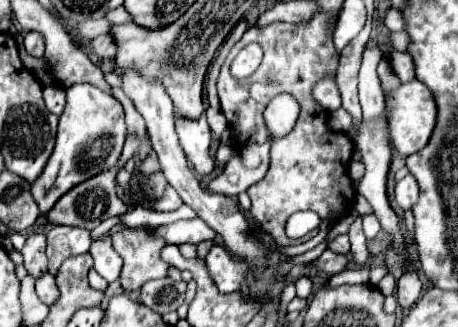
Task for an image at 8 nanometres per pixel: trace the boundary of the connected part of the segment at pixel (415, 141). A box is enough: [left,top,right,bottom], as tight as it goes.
[387,79,437,157]

